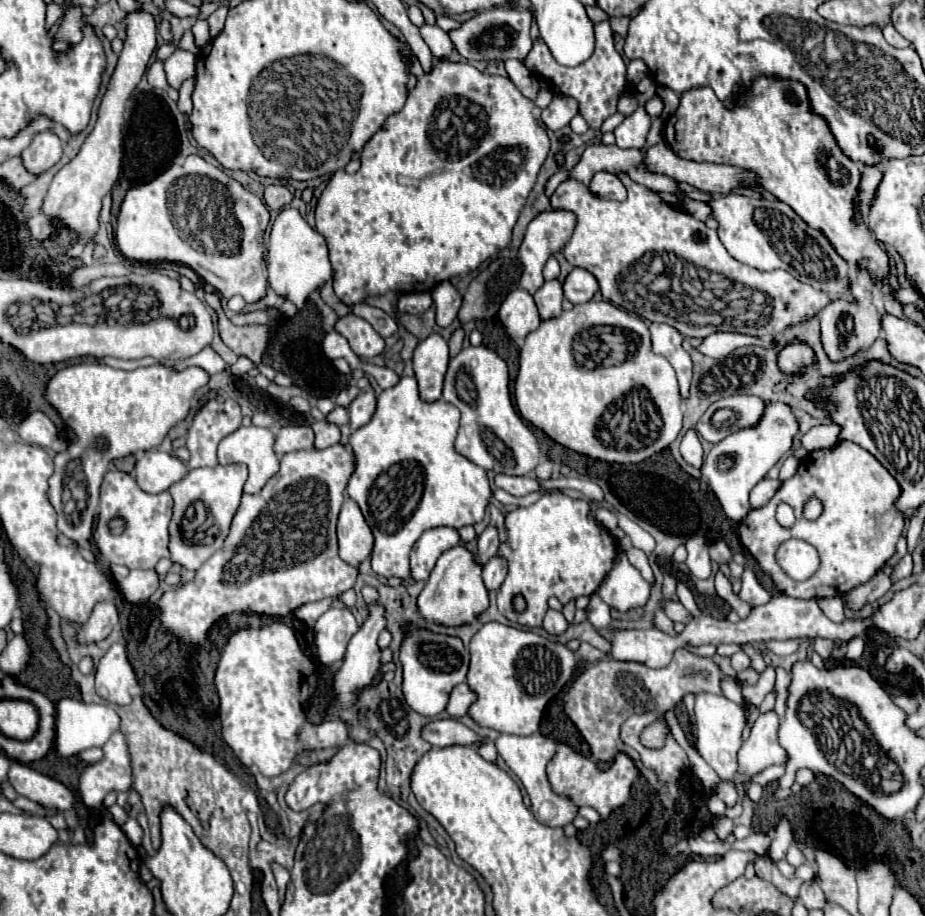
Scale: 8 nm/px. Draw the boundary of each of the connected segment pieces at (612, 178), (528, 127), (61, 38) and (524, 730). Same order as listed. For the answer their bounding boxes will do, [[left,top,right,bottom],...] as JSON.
[[589,173,627,201],[315,61,549,305],[55,5,81,51],[467,623,575,735]]

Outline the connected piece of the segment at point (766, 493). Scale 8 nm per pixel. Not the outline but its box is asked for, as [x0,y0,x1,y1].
[751,479,781,509]

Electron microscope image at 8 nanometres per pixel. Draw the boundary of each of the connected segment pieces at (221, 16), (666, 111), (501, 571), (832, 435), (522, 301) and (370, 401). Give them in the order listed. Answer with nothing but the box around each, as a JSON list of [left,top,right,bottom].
[[207,6,228,38],[657,87,679,119],[483,557,507,591],[801,423,839,451],[499,289,541,341],[349,389,375,429]]

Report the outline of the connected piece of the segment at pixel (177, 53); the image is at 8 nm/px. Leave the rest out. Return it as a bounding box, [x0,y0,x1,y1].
[163,49,197,89]

